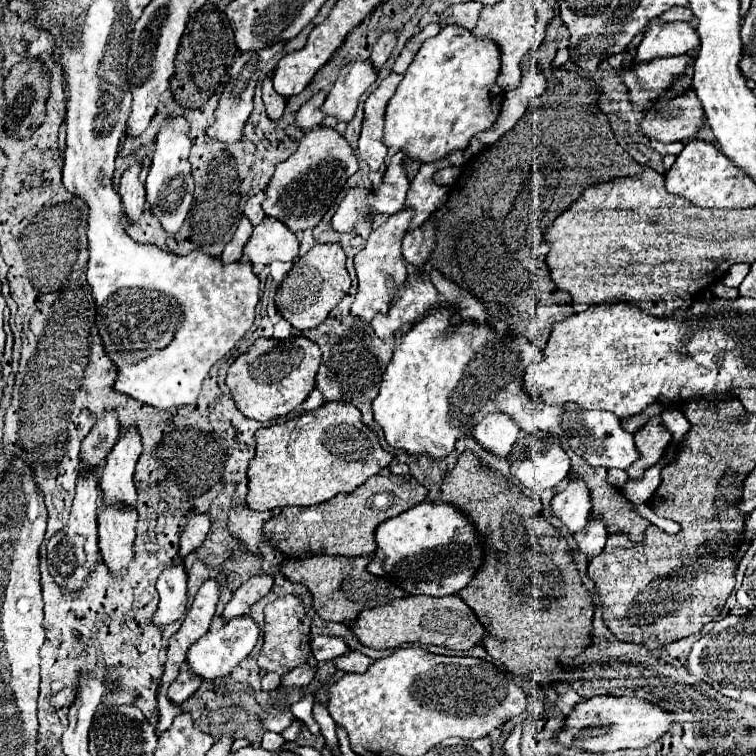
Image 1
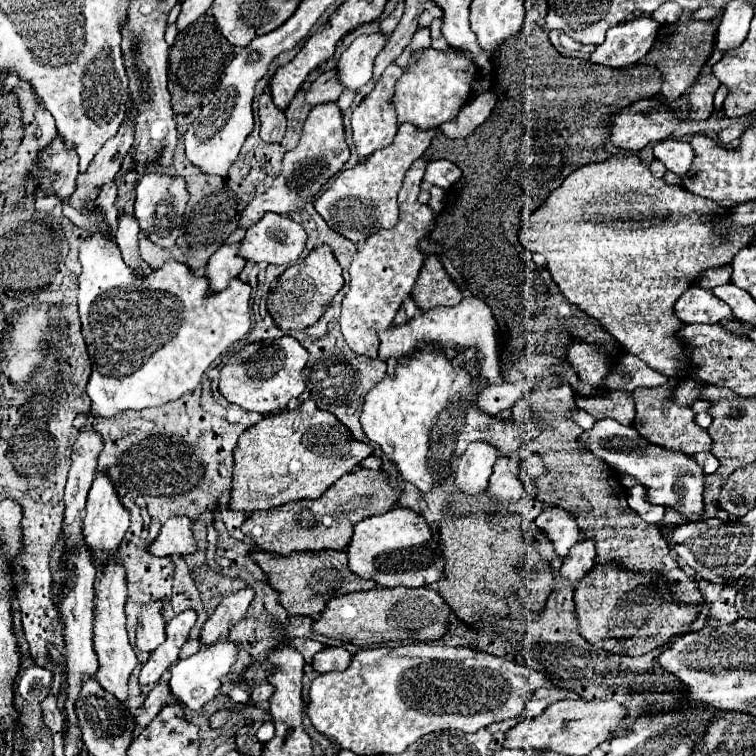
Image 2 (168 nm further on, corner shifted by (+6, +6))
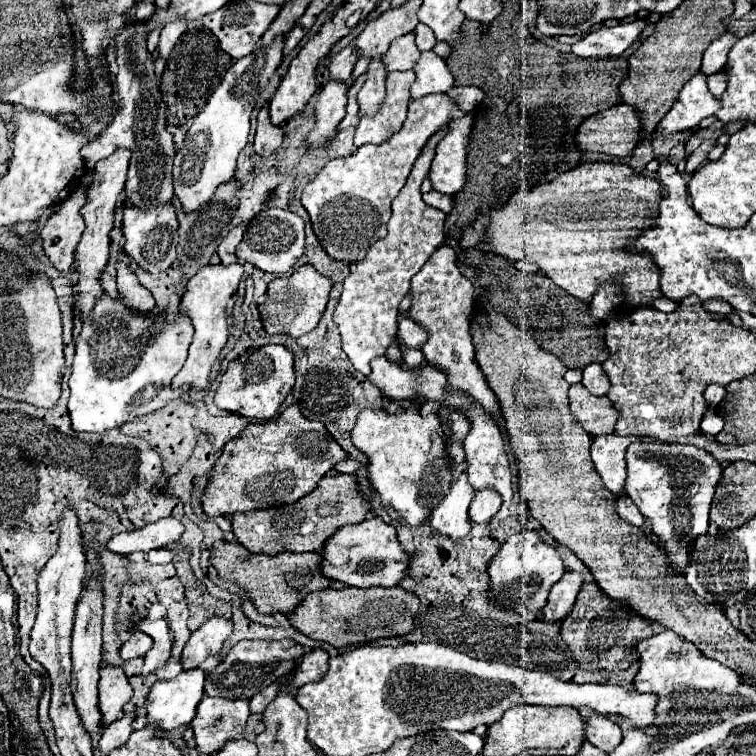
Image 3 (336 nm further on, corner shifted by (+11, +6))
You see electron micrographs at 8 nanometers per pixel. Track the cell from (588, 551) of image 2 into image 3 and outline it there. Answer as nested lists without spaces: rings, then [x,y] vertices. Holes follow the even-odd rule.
[[[568,571],[556,583],[556,587],[552,587],[548,603],[542,609],[542,619],[548,621],[548,623],[558,623],[564,617],[568,617],[572,607],[574,607],[574,603],[576,603],[576,595],[578,595],[582,583],[584,583],[584,575],[582,573]]]

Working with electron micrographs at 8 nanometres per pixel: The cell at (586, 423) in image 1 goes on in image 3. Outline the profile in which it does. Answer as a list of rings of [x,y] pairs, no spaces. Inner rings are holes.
[[[632,443],[626,451],[628,479],[624,493],[652,521],[652,533],[668,557],[668,565],[684,575],[694,541],[708,533],[708,511],[714,489],[722,479],[720,463],[704,449],[680,443]]]

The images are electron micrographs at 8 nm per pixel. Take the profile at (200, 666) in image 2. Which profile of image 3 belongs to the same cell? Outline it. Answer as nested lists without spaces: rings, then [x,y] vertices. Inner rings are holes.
[[[192,669],[192,671],[182,671],[176,679],[170,679],[170,681],[156,681],[150,687],[150,693],[146,697],[148,699],[146,725],[152,725],[162,733],[188,725],[192,721],[192,715],[196,715],[196,703],[200,703],[204,695],[204,679],[206,679],[206,673],[202,669]]]

